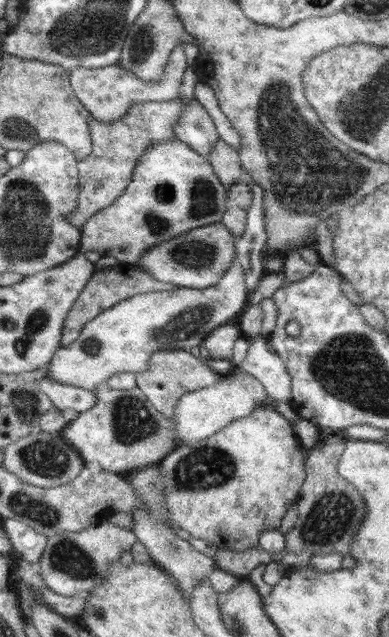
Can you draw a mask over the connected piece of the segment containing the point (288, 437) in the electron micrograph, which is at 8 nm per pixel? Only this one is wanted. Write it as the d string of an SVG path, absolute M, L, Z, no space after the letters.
M268 404L262 405L262 407L256 407L256 409L254 409L250 415L246 415L246 417L234 419L230 425L226 425L224 429L220 430L220 433L216 432L216 435L212 435L212 437L207 437L200 441L190 440L189 442L181 443L175 451L172 451L159 463L163 478L163 494L164 499L166 499L165 509L171 520L171 524L177 529L188 531L194 539L204 539L204 541L214 543L214 545L218 547L218 550L258 550L260 534L264 531L278 530L281 527L283 518L289 511L295 510L302 485L306 480L304 461L306 460L307 453L308 450L300 447L296 441L293 424Z

